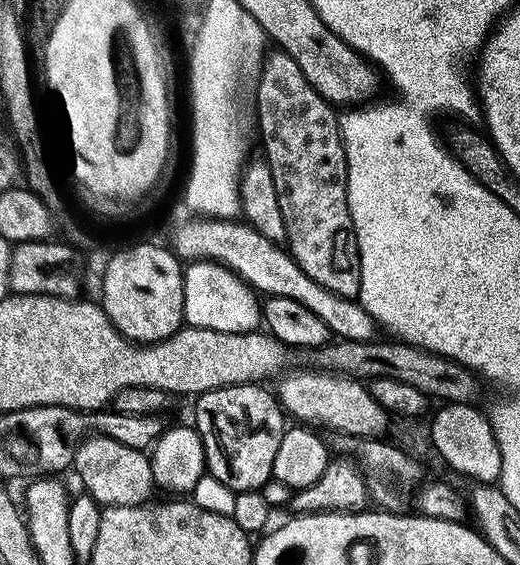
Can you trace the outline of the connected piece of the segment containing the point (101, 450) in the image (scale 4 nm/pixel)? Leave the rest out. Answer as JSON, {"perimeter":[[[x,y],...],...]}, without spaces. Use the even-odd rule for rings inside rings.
{"perimeter":[[[90,434],[82,441],[82,445],[74,451],[73,471],[78,471],[78,476],[82,479],[85,495],[92,497],[100,506],[136,506],[147,503],[151,499],[150,491],[155,491],[154,475],[150,458],[146,452],[137,452],[120,442],[116,442],[107,436]]]}

